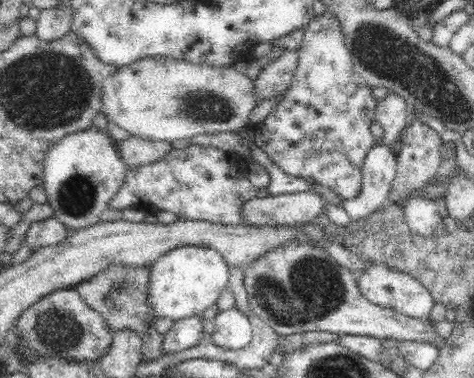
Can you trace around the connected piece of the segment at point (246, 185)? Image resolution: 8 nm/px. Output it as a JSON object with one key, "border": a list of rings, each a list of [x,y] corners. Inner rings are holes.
{"border":[[[190,145],[184,149],[170,149],[156,162],[128,169],[122,188],[115,194],[109,206],[121,211],[124,208],[148,211],[156,206],[160,211],[174,212],[178,219],[244,225],[244,219],[240,215],[240,206],[246,200],[256,197],[257,190],[249,177],[249,163],[240,154],[229,153],[214,147]]]}

